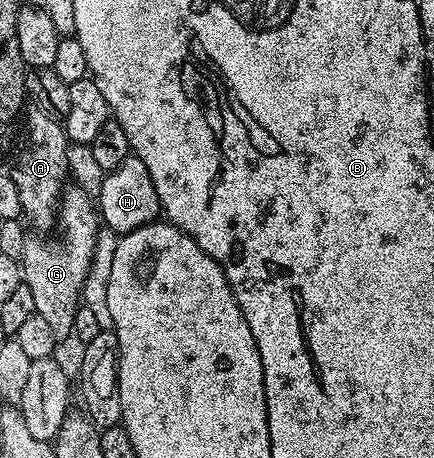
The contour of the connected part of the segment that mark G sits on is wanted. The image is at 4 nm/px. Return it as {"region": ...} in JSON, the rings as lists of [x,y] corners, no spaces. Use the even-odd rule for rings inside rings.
{"region":[[[76,185],[68,186],[66,190],[63,191],[62,199],[60,199],[59,201],[58,214],[57,214],[57,227],[58,230],[61,229],[63,230],[63,232],[60,233],[59,239],[55,241],[51,239],[45,239],[49,237],[37,237],[41,239],[35,239],[35,237],[29,237],[25,241],[25,253],[23,254],[23,258],[21,260],[21,266],[23,269],[23,283],[25,285],[29,285],[29,289],[33,296],[33,305],[35,306],[35,314],[42,317],[43,320],[45,320],[45,322],[48,323],[49,329],[53,329],[53,333],[55,334],[56,340],[63,341],[63,338],[65,338],[66,335],[70,336],[73,332],[73,317],[77,313],[77,309],[79,308],[79,306],[81,306],[81,296],[83,294],[83,282],[86,279],[87,270],[89,270],[90,268],[90,261],[91,258],[93,257],[95,238],[98,235],[99,230],[101,228],[101,219],[100,216],[97,214],[96,208],[93,206],[92,196],[88,195],[86,192],[84,192],[81,188],[79,188]]]}

